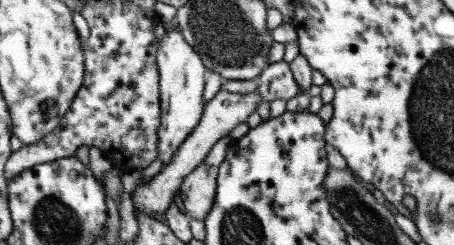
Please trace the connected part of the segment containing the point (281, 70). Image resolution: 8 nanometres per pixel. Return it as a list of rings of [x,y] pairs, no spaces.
[[[284,59],[268,64],[257,81],[259,85],[257,92],[268,102],[274,102],[279,98],[292,100],[303,92],[296,82],[290,63]]]

